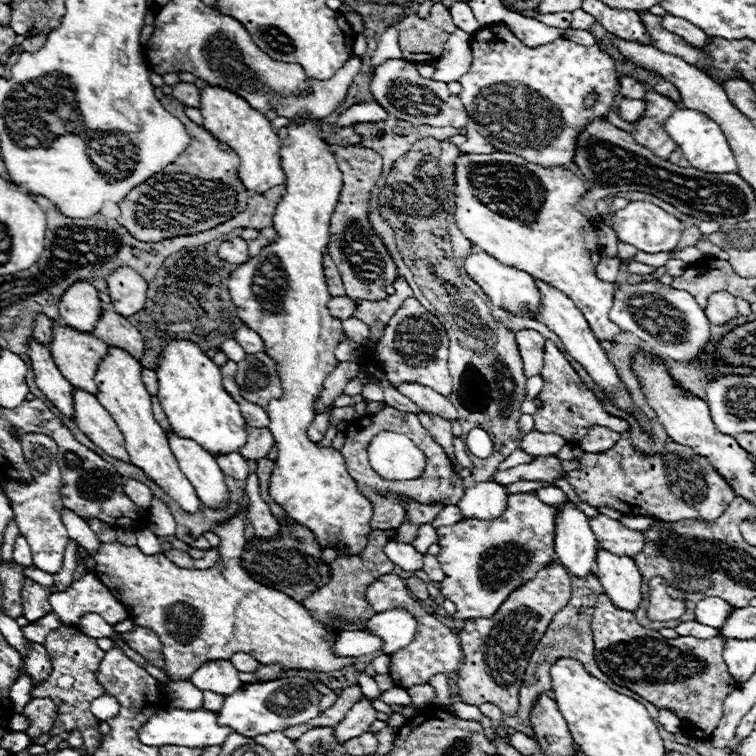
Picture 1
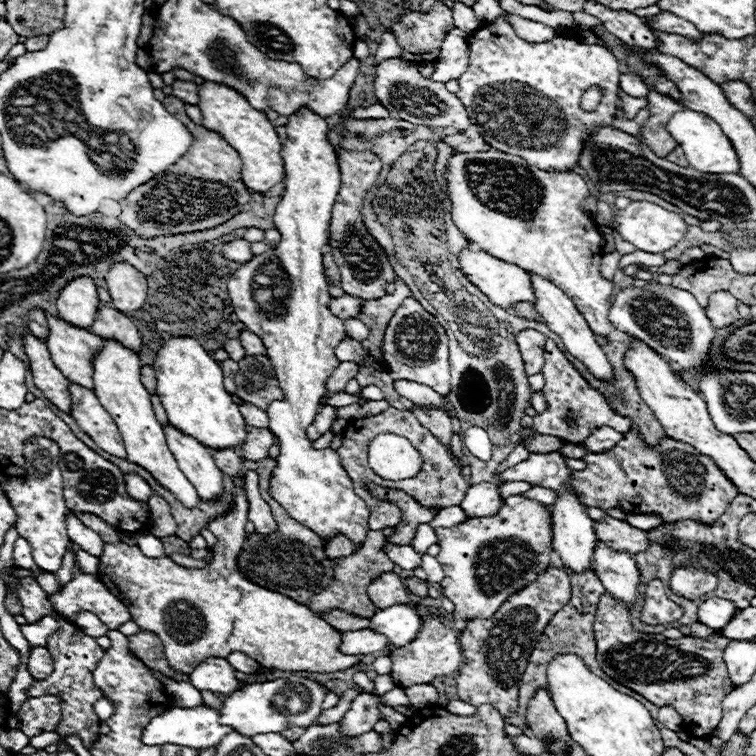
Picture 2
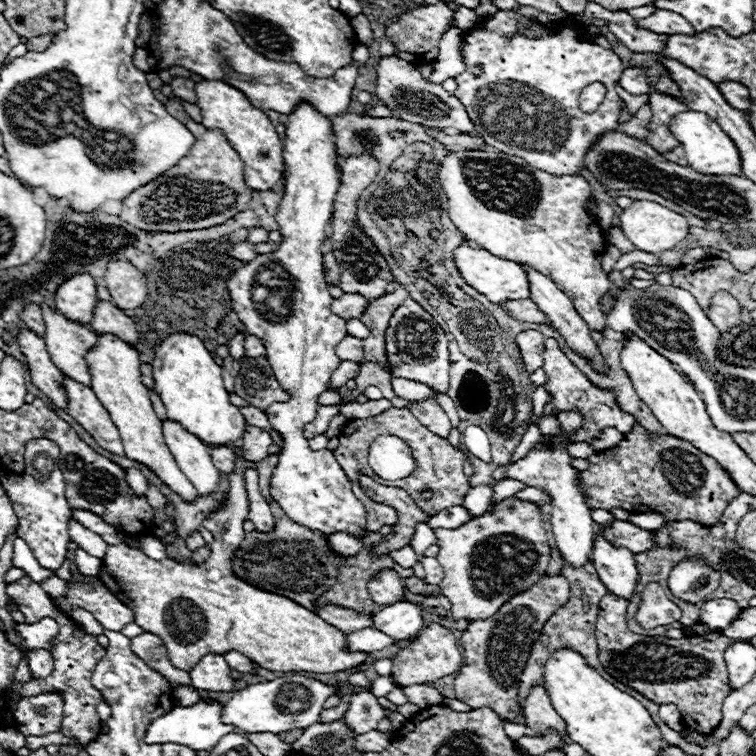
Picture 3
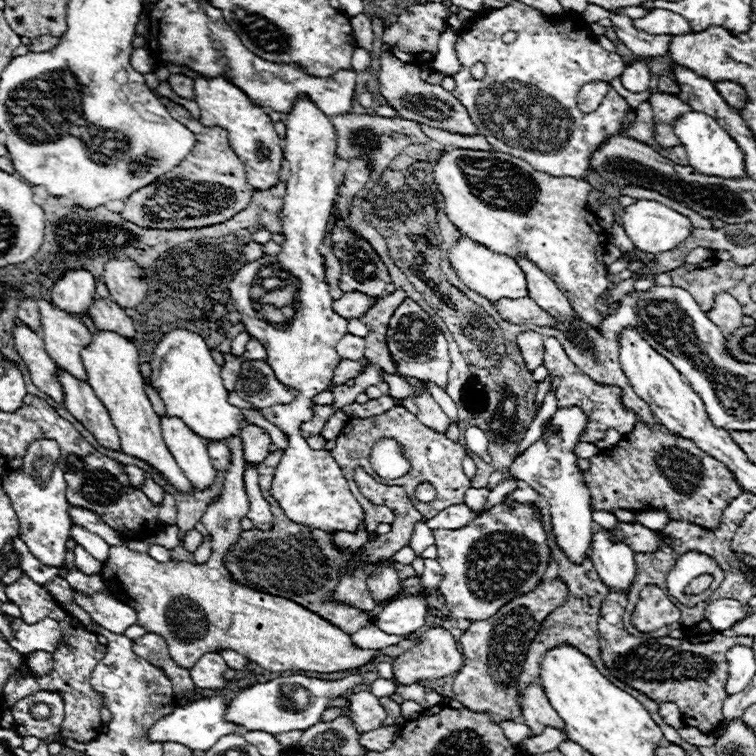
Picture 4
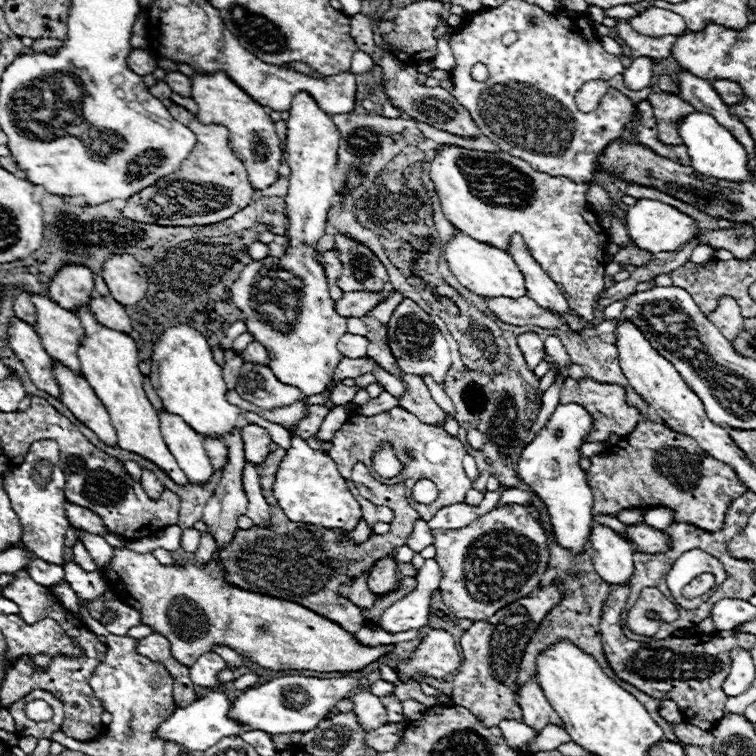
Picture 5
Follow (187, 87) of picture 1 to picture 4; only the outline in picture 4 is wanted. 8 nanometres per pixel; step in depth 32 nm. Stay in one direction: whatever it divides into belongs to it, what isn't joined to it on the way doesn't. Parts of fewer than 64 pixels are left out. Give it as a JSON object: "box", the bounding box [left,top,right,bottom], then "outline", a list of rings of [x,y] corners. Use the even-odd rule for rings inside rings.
{"box":[168,74,194,100],"outline":[[[172,74],[168,78],[168,84],[172,86],[172,90],[180,96],[180,98],[188,98],[194,100],[194,80],[182,74]]]}

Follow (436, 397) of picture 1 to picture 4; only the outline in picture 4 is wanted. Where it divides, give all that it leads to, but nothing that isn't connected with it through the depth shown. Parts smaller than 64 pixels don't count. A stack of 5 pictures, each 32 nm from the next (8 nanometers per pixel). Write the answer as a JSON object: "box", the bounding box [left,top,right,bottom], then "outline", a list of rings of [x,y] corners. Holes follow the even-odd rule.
{"box":[386,374,416,398],"outline":[[[386,374],[386,382],[388,382],[394,398],[408,398],[408,396],[416,394],[416,388],[412,384],[408,384],[404,378],[396,378],[392,374]]]}

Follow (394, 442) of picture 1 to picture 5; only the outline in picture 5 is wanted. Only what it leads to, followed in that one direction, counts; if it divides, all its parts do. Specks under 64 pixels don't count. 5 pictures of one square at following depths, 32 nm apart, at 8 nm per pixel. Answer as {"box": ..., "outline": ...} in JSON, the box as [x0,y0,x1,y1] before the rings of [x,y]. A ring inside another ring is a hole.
{"box":[372,442,404,478],"outline":[[[384,442],[372,456],[372,468],[382,476],[382,478],[394,478],[400,476],[404,470],[404,464],[396,456],[392,444]]]}

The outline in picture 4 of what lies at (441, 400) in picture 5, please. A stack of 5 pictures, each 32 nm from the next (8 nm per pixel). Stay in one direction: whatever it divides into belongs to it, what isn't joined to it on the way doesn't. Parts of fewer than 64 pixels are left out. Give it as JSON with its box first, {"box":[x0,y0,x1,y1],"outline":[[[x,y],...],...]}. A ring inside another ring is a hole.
{"box":[426,382,458,423],"outline":[[[426,382],[426,386],[428,386],[428,390],[437,404],[442,408],[442,410],[446,413],[449,419],[453,423],[458,422],[457,416],[457,407],[454,404],[453,400],[448,396],[444,389],[436,386],[434,383]]]}

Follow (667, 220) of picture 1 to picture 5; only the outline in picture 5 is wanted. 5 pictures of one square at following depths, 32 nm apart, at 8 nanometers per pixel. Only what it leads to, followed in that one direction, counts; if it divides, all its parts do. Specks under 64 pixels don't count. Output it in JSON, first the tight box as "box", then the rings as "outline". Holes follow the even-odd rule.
{"box":[624,200,698,254],"outline":[[[638,200],[636,204],[628,206],[628,210],[624,214],[624,224],[626,224],[628,236],[632,238],[632,242],[638,248],[648,250],[652,254],[678,250],[682,244],[686,244],[690,238],[694,238],[696,230],[698,230],[690,216],[686,216],[680,210],[676,210],[664,202],[658,202],[658,200]]]}

